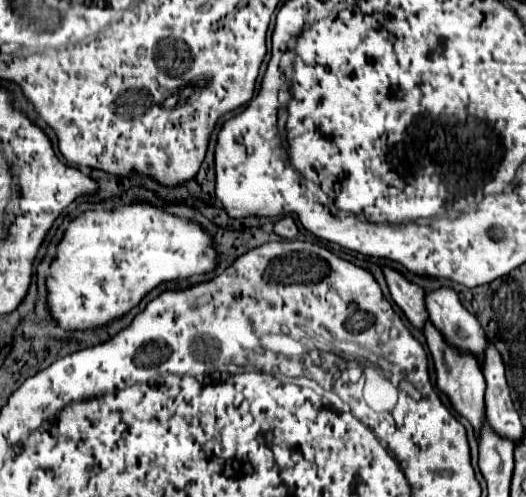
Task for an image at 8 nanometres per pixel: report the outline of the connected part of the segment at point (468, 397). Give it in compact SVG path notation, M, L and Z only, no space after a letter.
M430 321L424 327L424 337L428 343L428 349L432 353L434 359L434 367L436 367L436 383L440 387L442 393L448 395L452 407L470 421L470 425L474 427L474 435L476 439L480 439L480 431L486 419L486 407L484 407L484 389L486 389L486 381L484 375L480 373L480 367L476 363L476 359L472 355L460 355L458 349L450 347L444 343L444 337L440 335L440 331L436 331L436 327L430 325Z

